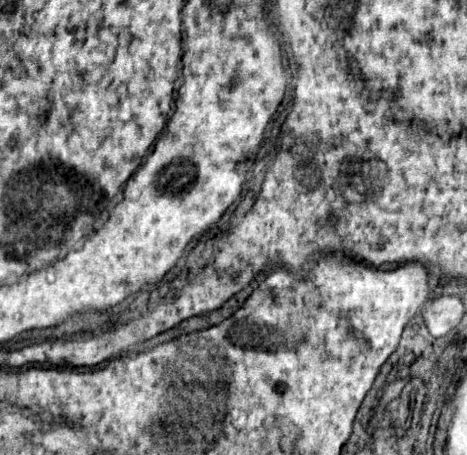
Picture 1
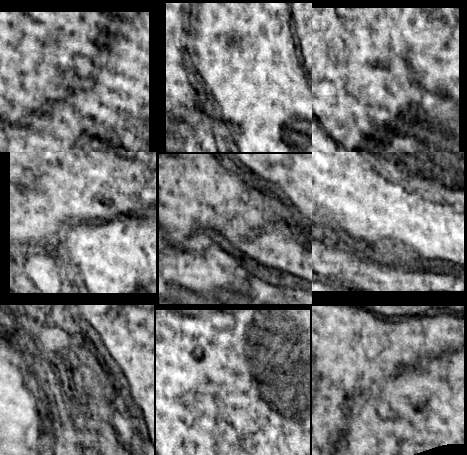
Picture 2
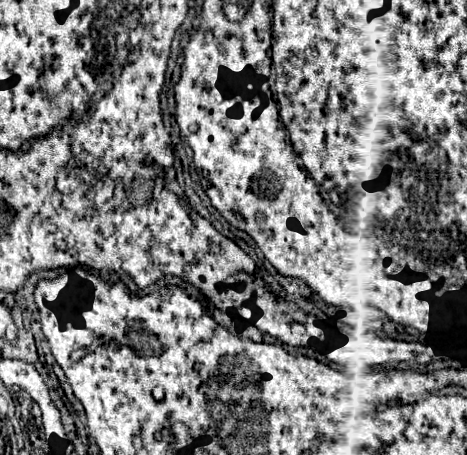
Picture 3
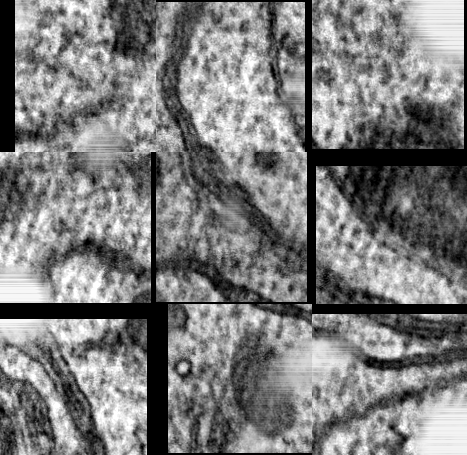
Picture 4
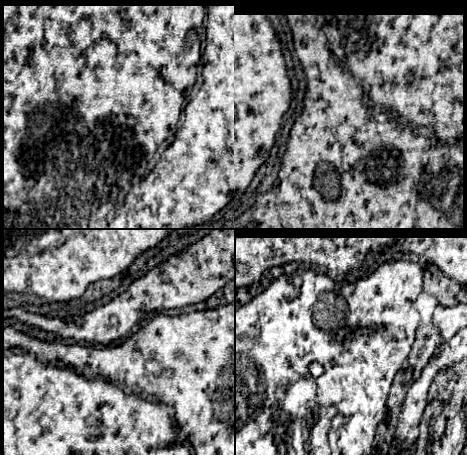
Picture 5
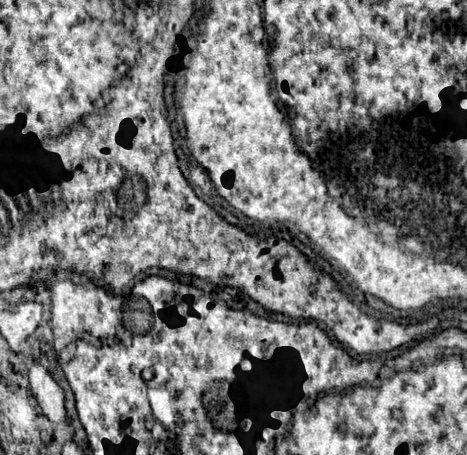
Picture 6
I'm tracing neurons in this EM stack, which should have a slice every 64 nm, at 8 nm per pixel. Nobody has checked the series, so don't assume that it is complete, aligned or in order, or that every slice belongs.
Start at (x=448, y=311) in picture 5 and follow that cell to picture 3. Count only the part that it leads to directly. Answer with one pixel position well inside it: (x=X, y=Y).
(x=0, y=317)

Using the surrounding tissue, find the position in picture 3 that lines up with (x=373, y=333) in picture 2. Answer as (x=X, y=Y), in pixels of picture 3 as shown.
(x=339, y=393)

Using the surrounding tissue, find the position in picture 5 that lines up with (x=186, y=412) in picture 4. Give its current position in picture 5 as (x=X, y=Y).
(x=312, y=413)

